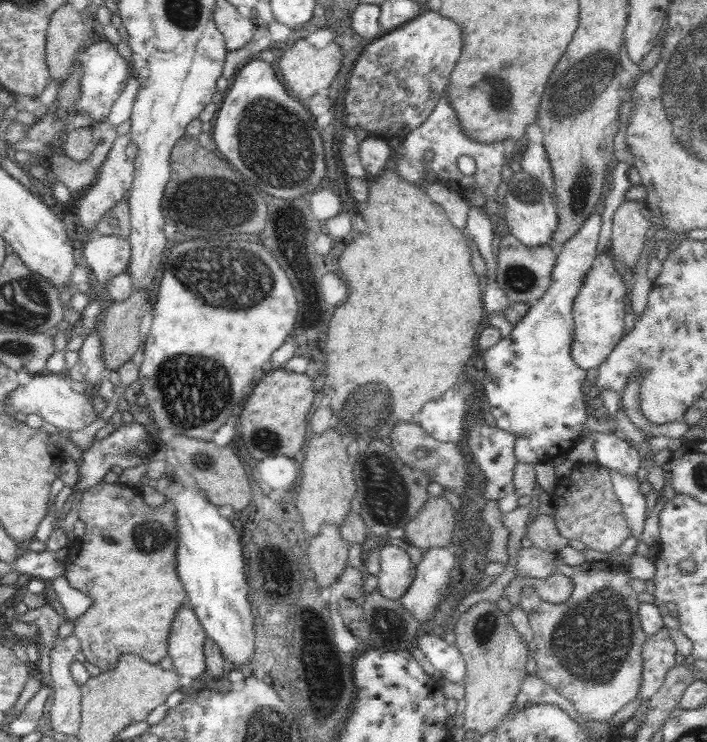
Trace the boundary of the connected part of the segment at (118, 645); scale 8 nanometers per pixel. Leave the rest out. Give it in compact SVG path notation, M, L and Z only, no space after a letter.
M100 480L96 486L82 493L78 516L86 529L83 536L76 536L72 547L68 548L64 560L65 577L73 588L92 598L88 612L76 618L73 634L79 638L86 661L98 666L101 672L114 670L122 654L138 655L150 664L159 664L168 656L172 620L178 608L187 604L186 592L180 584L176 568L176 548L180 540L174 510L169 500L160 507L151 508L142 494L119 482L110 484Z

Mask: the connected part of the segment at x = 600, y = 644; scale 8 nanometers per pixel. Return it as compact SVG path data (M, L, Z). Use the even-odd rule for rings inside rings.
M520 546L516 556L516 577L535 578L543 580L554 574L564 574L573 581L570 598L560 604L544 602L538 592L531 586L521 590L520 606L528 614L529 624L533 630L533 640L536 644L536 671L534 674L550 684L556 692L566 697L583 718L588 720L610 721L623 706L632 702L638 696L642 684L643 658L642 646L647 634L642 630L638 616L640 600L638 592L632 589L629 568L624 564L610 561L585 561L578 566L569 566L556 553L545 550Z

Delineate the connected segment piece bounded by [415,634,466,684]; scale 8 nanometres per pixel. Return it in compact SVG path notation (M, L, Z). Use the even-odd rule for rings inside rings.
M426 634L415 639L415 646L440 672L443 681L462 684L466 674L466 666L460 650L455 645L448 644L443 637Z

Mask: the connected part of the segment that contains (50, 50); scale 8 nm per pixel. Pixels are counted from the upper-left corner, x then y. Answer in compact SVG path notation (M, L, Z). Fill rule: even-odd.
M68 1L52 13L46 29L46 56L49 76L63 84L79 58L84 40L84 18Z

